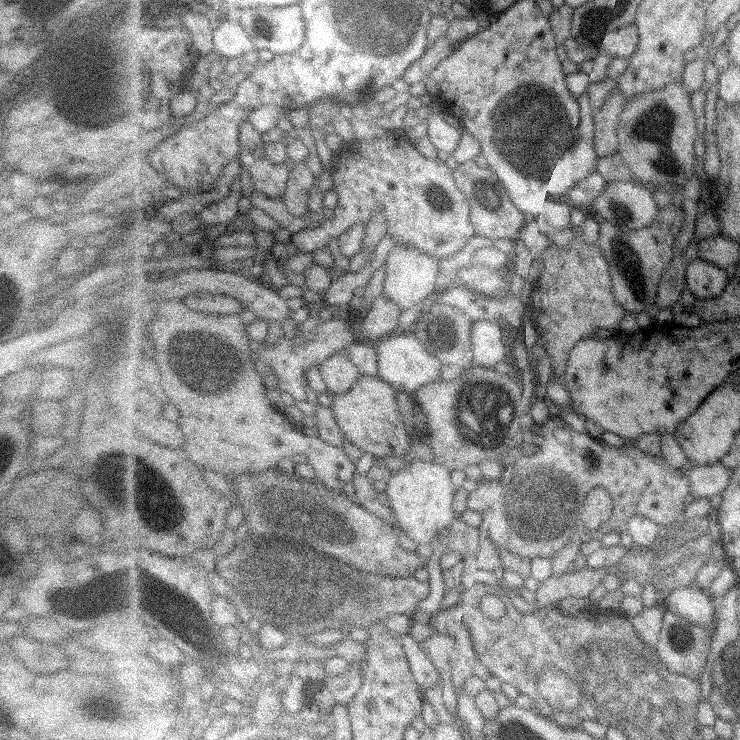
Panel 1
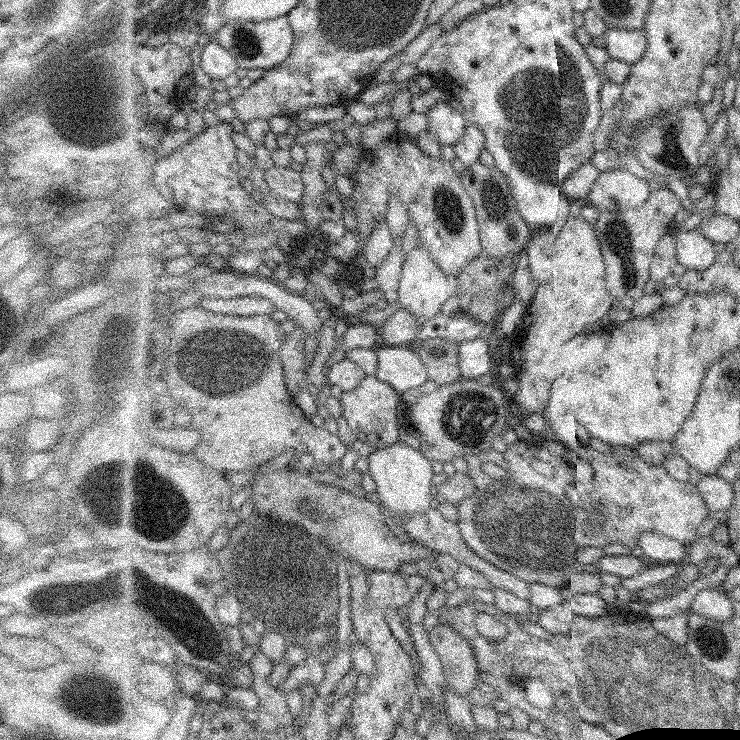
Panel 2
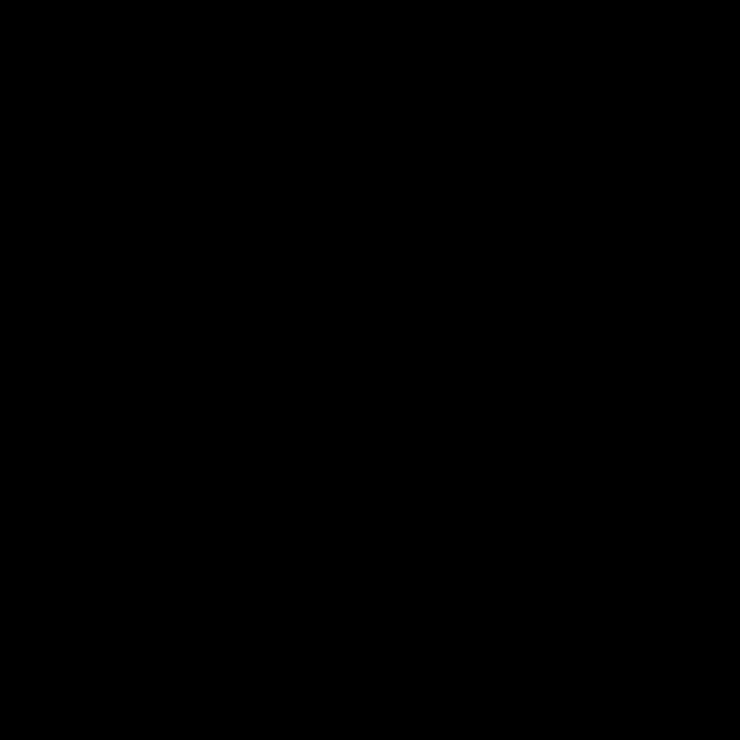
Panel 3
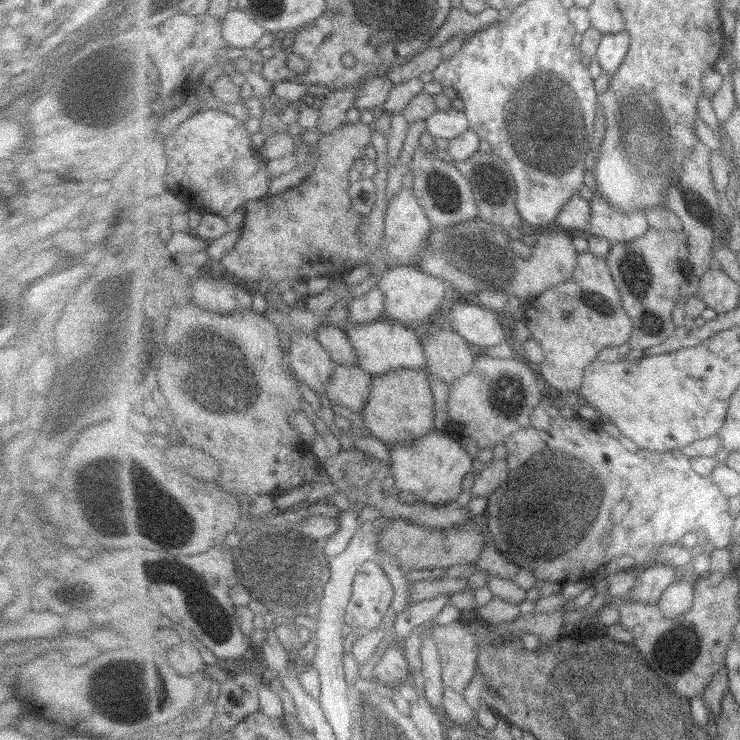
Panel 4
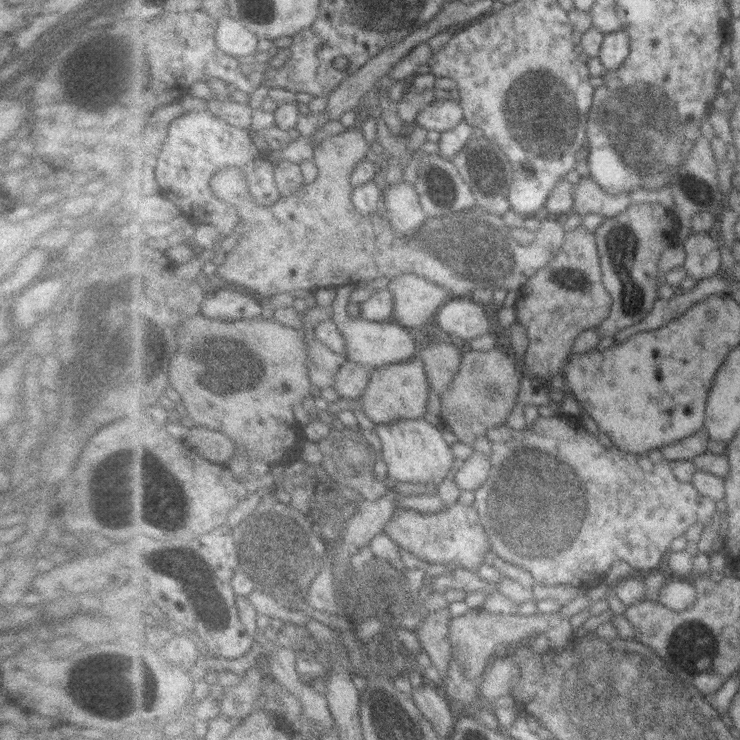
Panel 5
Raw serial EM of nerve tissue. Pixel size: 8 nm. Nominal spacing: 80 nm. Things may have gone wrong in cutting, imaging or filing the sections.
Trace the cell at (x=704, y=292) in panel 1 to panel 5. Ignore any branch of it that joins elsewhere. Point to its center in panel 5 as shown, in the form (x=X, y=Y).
(x=703, y=255)

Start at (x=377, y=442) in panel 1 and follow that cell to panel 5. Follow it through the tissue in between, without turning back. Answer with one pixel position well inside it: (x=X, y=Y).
(x=398, y=392)

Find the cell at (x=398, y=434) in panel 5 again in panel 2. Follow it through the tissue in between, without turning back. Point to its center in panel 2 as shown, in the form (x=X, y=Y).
(x=403, y=477)

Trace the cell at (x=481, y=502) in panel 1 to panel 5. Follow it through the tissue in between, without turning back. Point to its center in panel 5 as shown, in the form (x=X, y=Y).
(x=475, y=473)

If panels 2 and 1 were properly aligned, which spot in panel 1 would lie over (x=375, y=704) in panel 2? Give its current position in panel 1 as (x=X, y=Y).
(x=376, y=704)

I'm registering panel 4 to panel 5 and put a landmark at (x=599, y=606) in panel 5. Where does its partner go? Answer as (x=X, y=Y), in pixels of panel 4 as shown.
(x=593, y=607)

